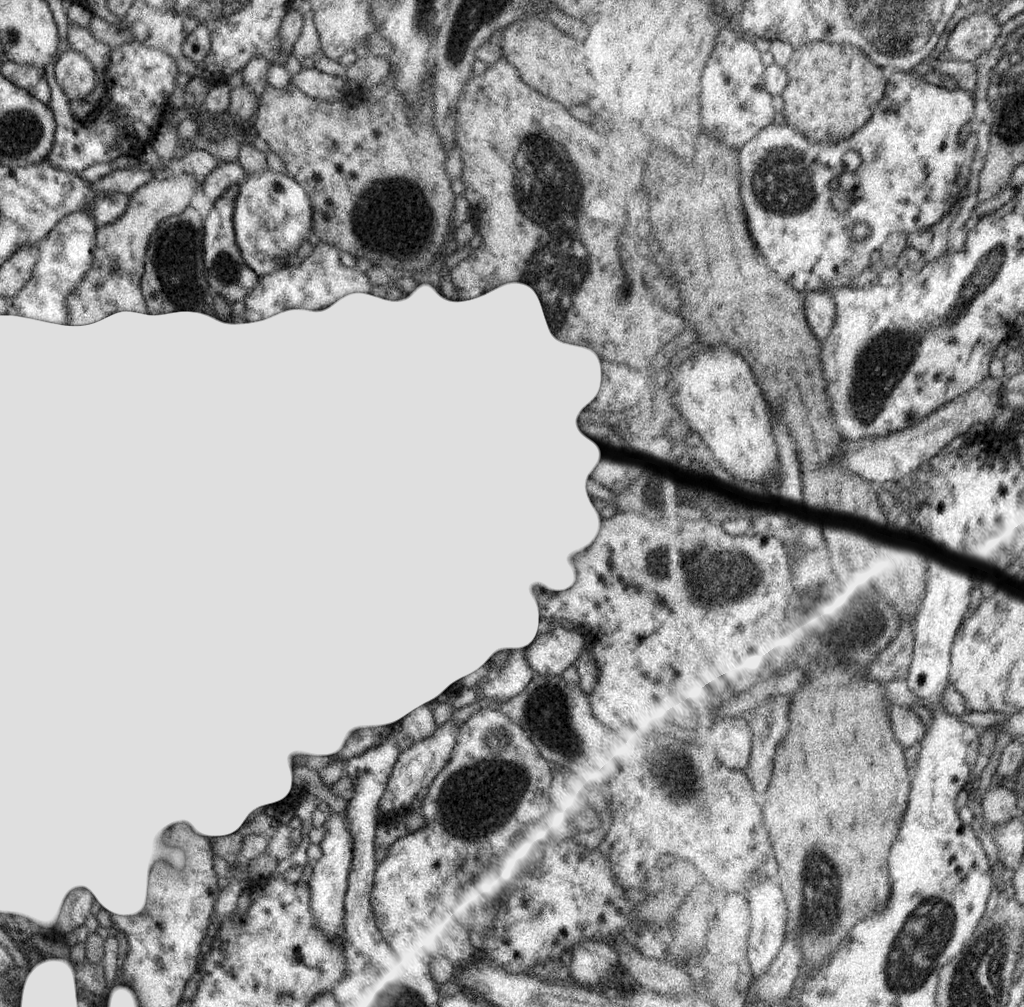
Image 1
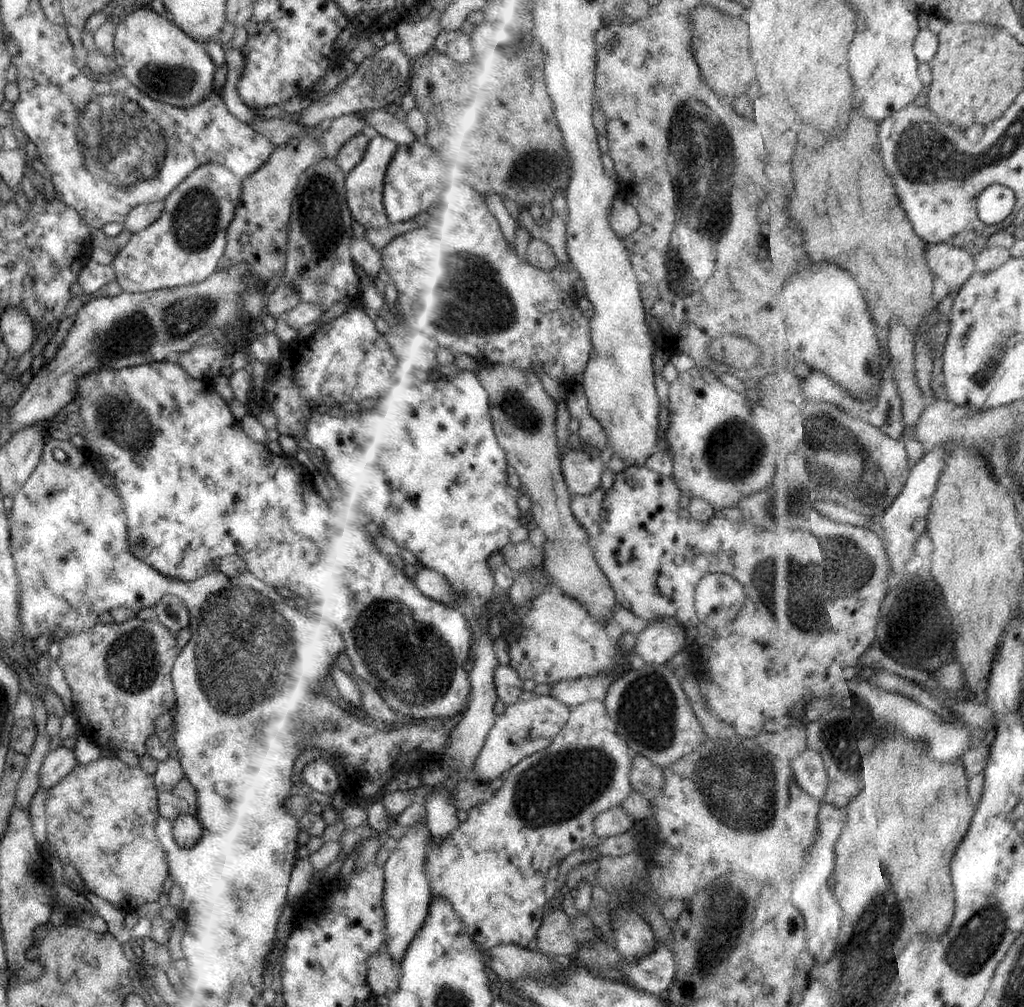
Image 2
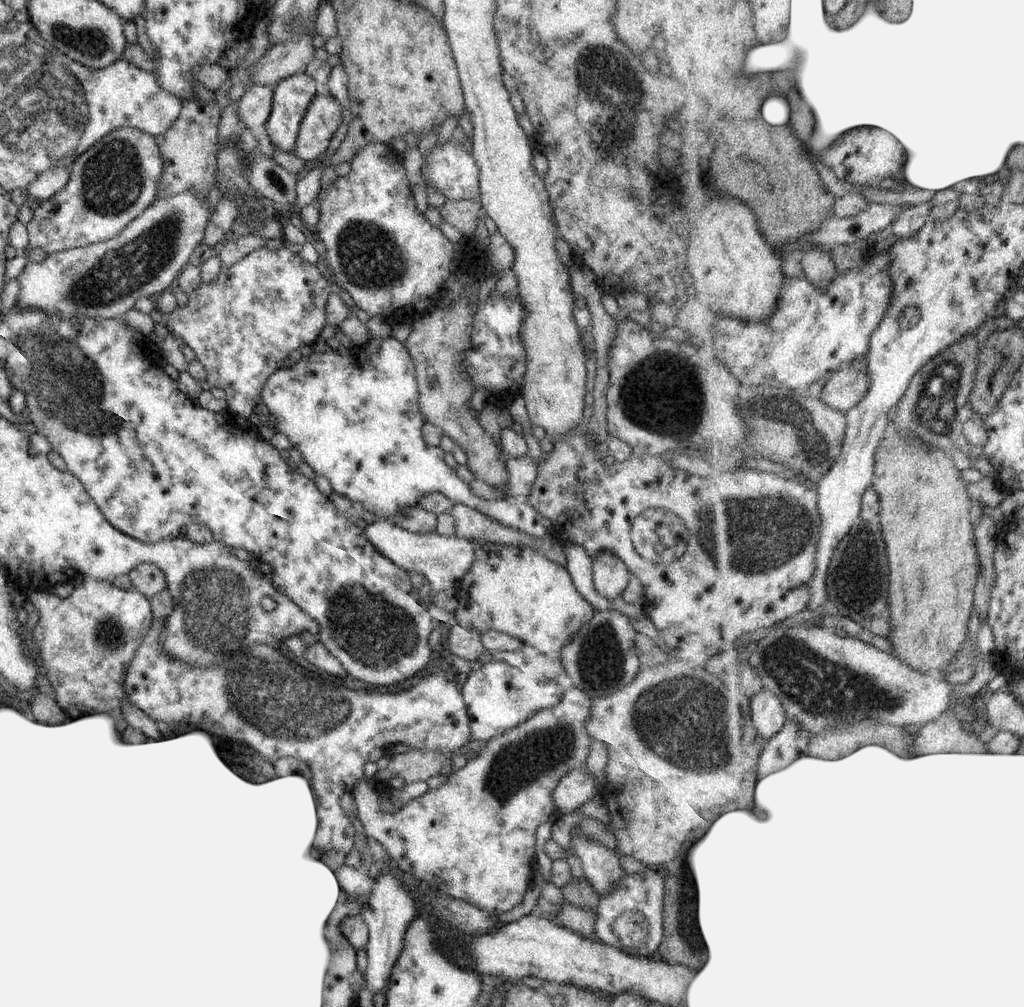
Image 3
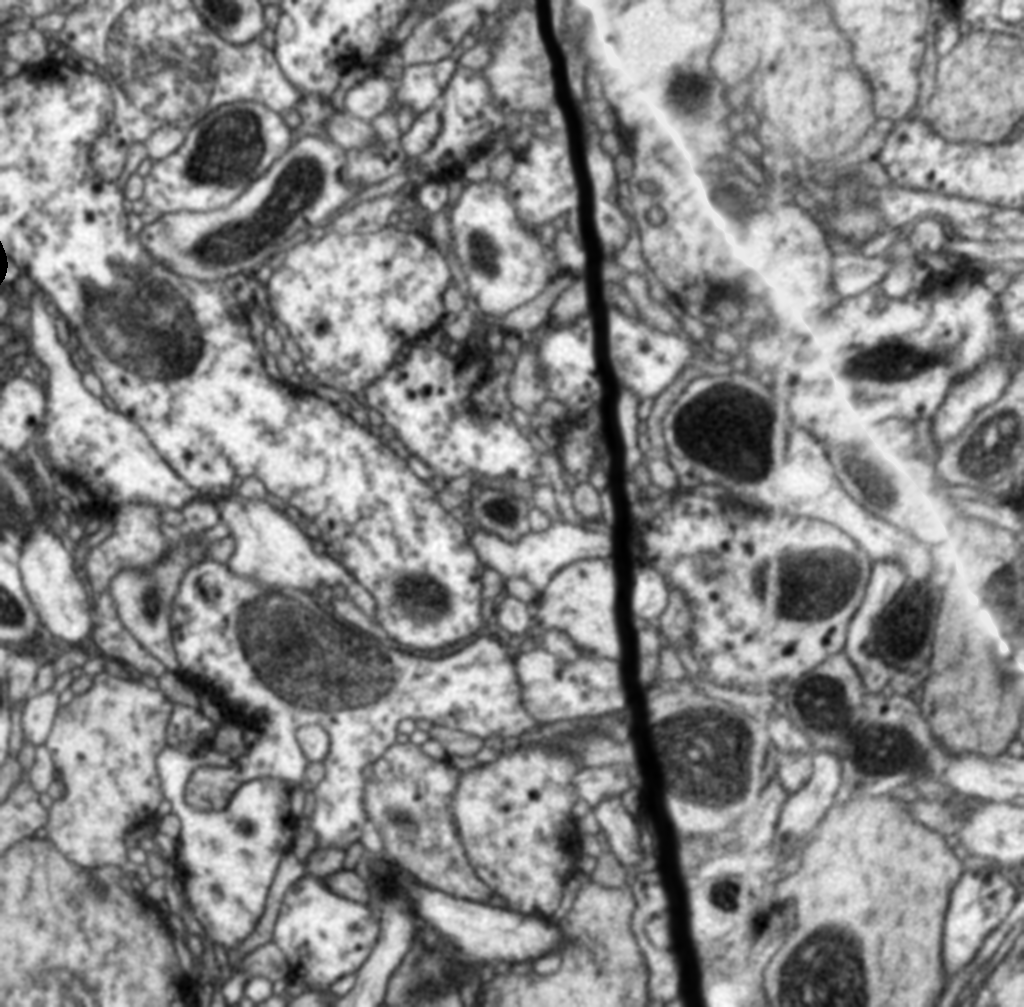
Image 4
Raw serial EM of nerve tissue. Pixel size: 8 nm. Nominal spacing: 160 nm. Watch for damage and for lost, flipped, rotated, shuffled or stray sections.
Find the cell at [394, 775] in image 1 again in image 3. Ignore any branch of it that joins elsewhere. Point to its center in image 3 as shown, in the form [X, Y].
[497, 696]

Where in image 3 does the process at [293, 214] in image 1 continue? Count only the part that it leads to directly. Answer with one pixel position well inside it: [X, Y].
[323, 116]

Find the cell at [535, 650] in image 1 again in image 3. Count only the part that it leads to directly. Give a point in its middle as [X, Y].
[609, 575]

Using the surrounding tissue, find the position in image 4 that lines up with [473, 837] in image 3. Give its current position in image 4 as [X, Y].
[504, 819]

